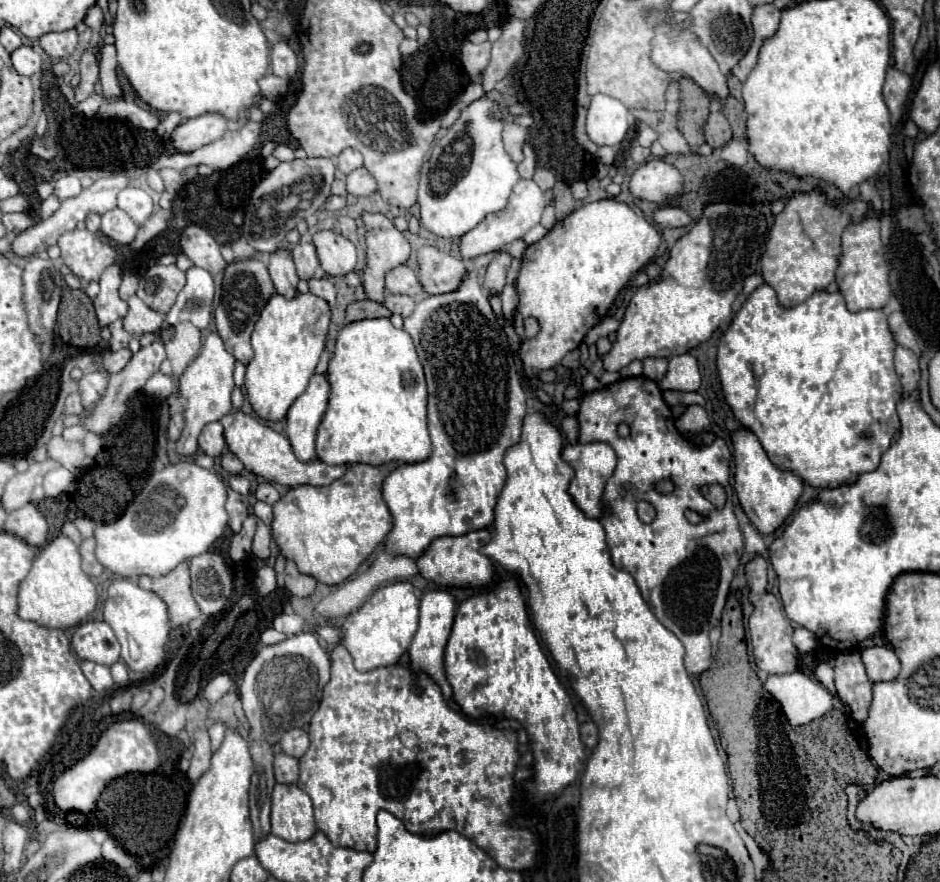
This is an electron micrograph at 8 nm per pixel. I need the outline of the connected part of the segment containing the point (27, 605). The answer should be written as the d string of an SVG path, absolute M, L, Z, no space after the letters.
M64 535L52 539L40 551L40 555L34 559L30 575L20 583L18 591L18 615L22 615L22 619L34 619L44 627L74 627L94 611L96 603L96 585L82 571L82 555L78 545Z

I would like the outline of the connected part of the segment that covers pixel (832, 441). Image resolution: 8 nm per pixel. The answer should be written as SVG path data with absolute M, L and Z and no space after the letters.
M764 283L750 293L746 303L734 315L730 327L724 331L720 345L718 345L716 365L718 365L718 377L720 377L720 385L722 385L726 403L732 407L736 419L760 439L770 461L782 469L794 471L806 483L822 489L822 487L838 487L844 483L854 483L854 479L860 473L874 471L878 467L884 451L890 447L896 431L900 429L900 421L896 415L896 401L902 393L902 385L900 385L900 379L898 379L896 367L894 367L894 349L896 349L896 339L888 327L888 317L882 309L862 309L862 311L852 313L852 311L848 311L846 299L840 291L834 291L834 293L816 291L804 303L786 309L778 303L776 291Z

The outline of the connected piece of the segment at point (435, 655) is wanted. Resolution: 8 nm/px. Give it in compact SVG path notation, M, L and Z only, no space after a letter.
M446 589L428 591L420 601L420 625L408 651L412 669L418 673L428 673L442 687L442 693L446 699L452 699L452 687L448 685L444 677L444 647L446 647L446 641L454 623L454 607L456 607L454 595L448 593Z

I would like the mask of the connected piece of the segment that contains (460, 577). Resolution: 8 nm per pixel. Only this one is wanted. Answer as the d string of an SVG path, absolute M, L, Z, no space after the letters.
M488 529L468 531L458 537L438 537L430 543L430 547L416 559L420 575L428 581L434 581L444 587L478 587L486 585L492 579L492 561L480 551L482 543L490 539Z

